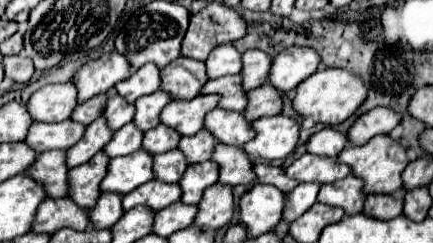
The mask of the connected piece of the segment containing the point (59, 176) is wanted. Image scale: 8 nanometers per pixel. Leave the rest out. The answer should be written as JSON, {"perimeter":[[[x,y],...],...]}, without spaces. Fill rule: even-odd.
{"perimeter":[[[55,149],[45,151],[37,161],[27,169],[27,175],[35,181],[41,181],[49,197],[67,197],[69,195],[69,167],[67,151]]]}

